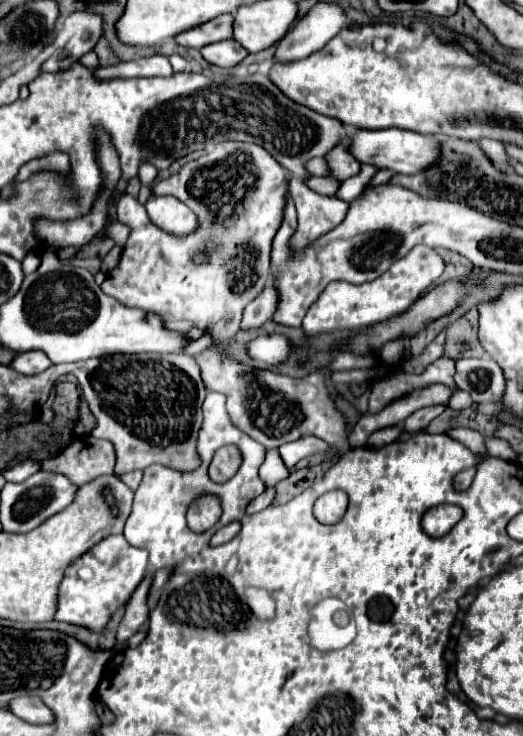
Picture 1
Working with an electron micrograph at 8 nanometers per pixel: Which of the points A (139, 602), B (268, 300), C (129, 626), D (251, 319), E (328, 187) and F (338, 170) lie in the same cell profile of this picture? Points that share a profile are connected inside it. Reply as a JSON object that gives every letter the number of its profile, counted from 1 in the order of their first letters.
{"A":1,"B":2,"C":1,"D":2,"E":3,"F":4}

